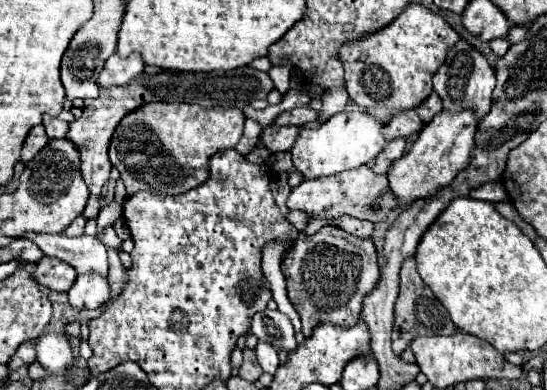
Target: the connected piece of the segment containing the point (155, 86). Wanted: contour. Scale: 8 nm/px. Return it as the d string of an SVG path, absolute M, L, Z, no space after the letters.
M147 66L141 78L137 78L135 82L129 82L127 86L101 88L95 100L85 100L83 116L81 116L81 132L75 134L75 122L71 122L71 128L67 134L67 140L71 140L79 148L81 174L83 174L83 180L87 180L87 188L89 188L89 202L83 210L85 220L97 218L99 214L101 188L109 180L109 172L111 172L111 162L107 156L109 142L115 132L115 126L125 114L149 102L187 102L187 104L199 104L203 108L217 108L217 106L243 108L253 98L267 98L267 94L273 88L275 86L265 72L253 70L249 66L231 70L231 72L221 72L221 70L217 72L173 72L173 70Z

